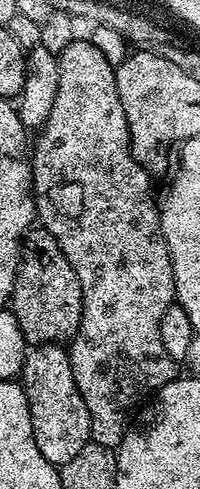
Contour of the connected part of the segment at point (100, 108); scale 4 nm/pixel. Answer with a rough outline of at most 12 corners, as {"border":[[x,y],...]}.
{"border":[[116,65],[38,129],[38,223],[77,270],[92,441],[176,379],[171,255]]}

